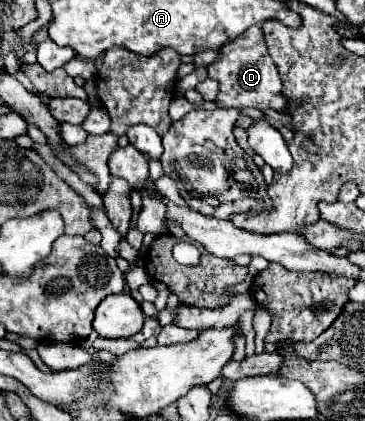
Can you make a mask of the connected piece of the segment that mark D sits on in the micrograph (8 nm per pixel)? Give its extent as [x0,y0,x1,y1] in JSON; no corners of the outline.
[208,25,286,111]

